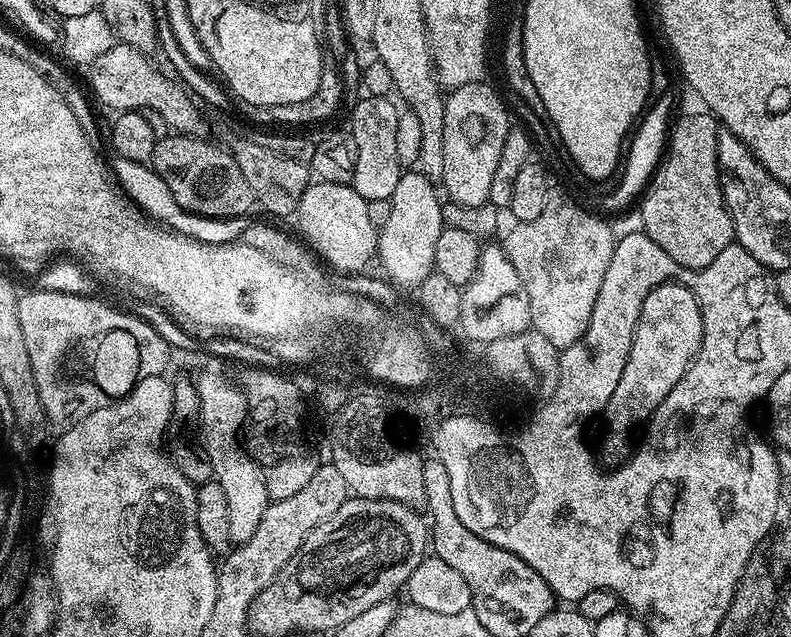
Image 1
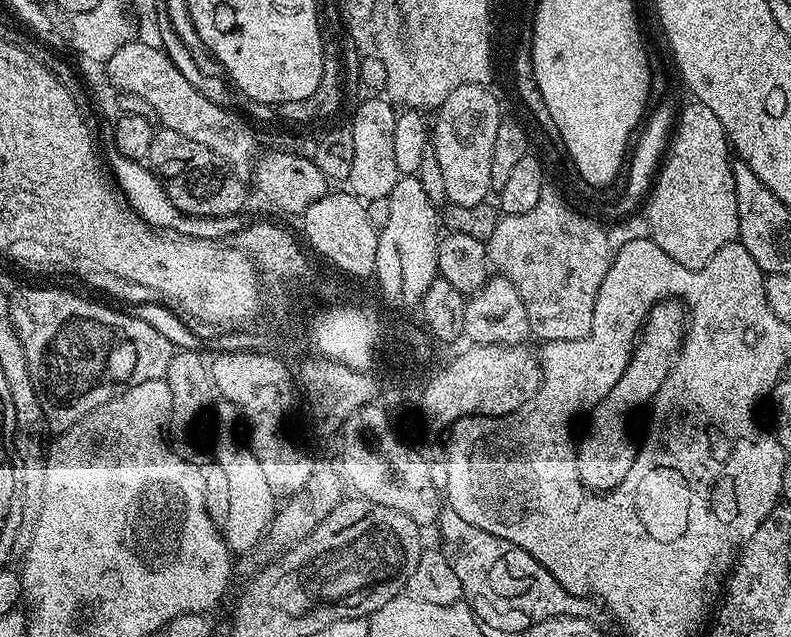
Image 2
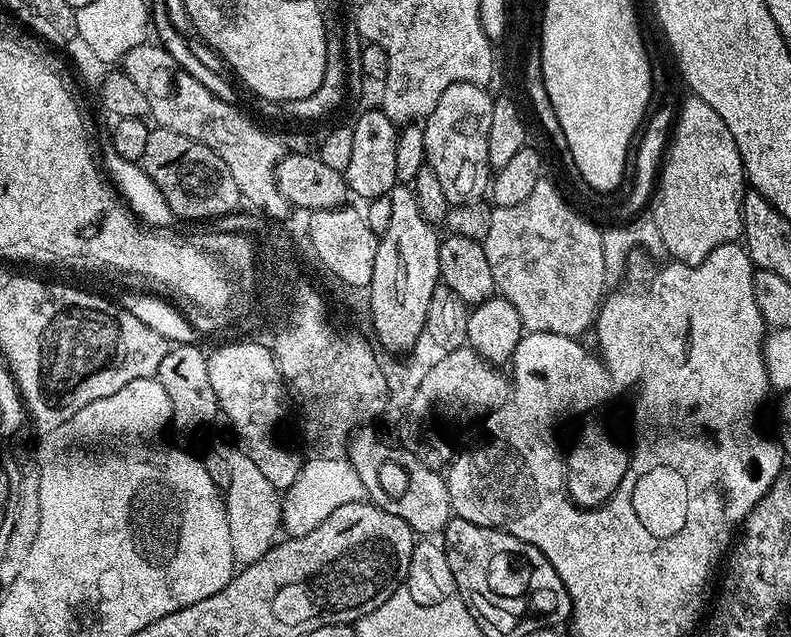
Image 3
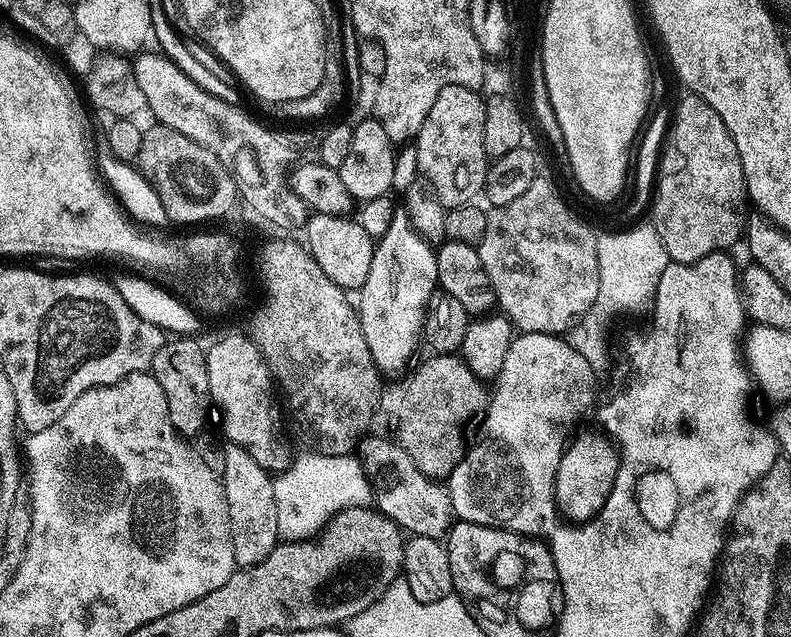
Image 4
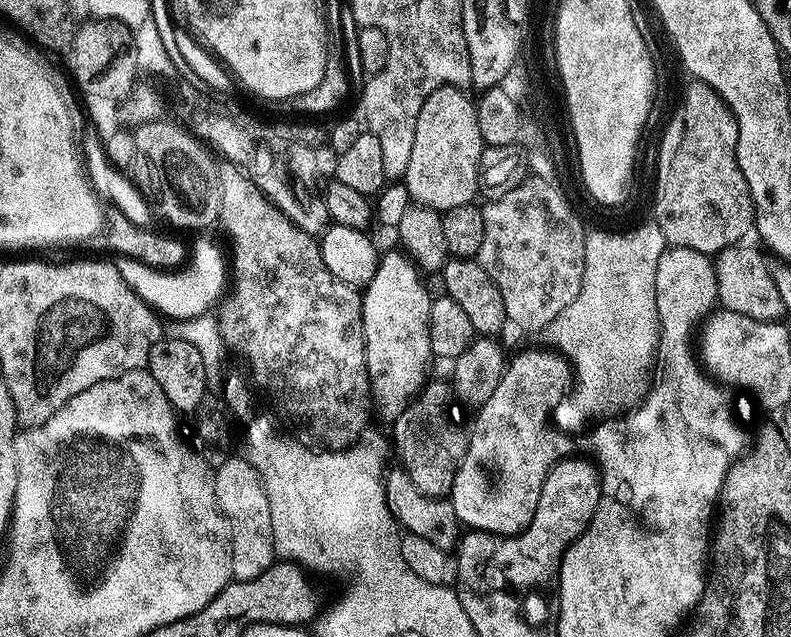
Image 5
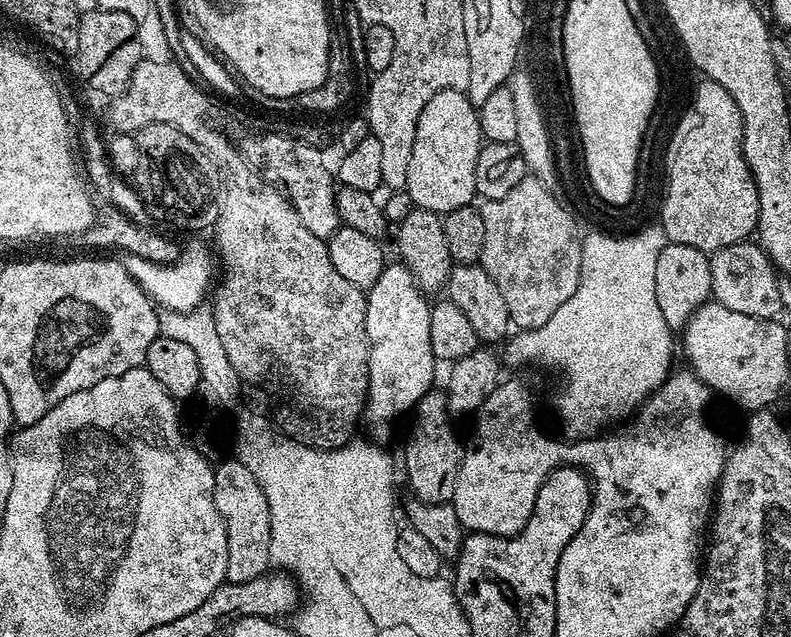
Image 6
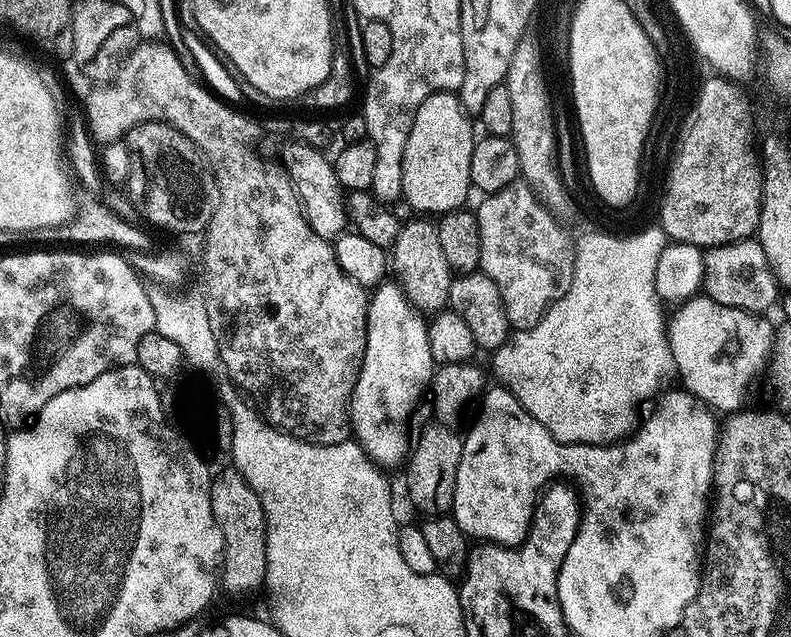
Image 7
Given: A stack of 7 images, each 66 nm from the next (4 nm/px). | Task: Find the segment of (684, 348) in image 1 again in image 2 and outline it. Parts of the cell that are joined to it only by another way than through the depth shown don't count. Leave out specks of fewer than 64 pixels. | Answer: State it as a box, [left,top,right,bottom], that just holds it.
[576,298,686,494]

